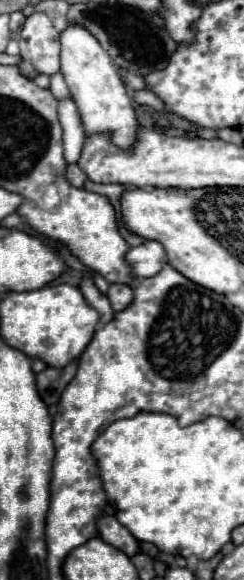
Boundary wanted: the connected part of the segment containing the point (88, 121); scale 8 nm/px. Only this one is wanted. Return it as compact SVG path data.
M67 24L67 28L59 34L61 40L61 74L71 90L73 102L77 104L85 134L109 132L113 142L121 148L131 148L137 138L137 118L133 110L133 102L127 94L125 84L121 82L117 68L109 54L101 48L97 38L81 24Z

